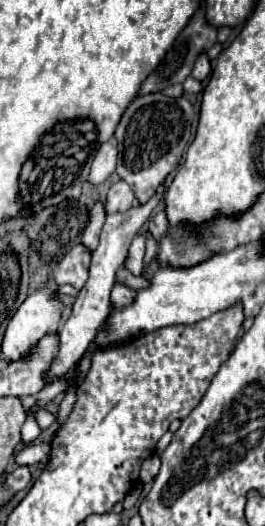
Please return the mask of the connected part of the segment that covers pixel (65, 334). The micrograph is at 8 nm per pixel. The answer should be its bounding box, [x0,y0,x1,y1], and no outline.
[48,198,158,382]

